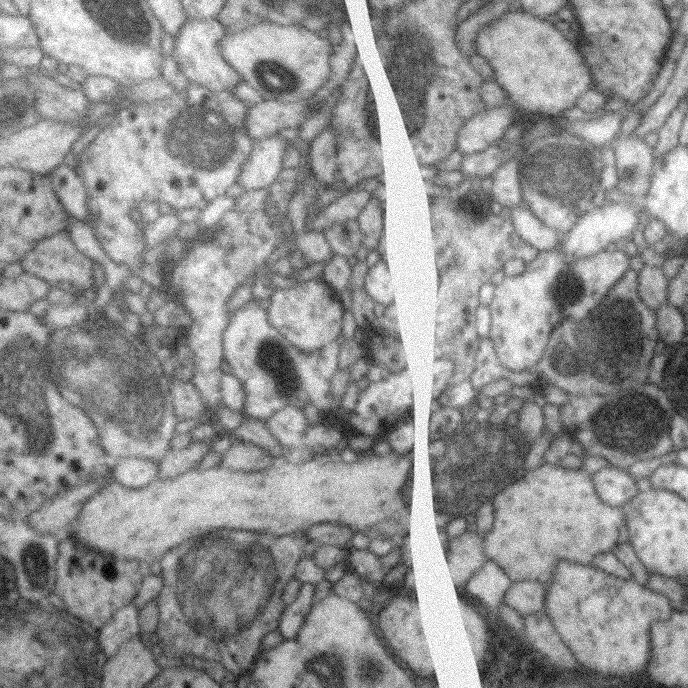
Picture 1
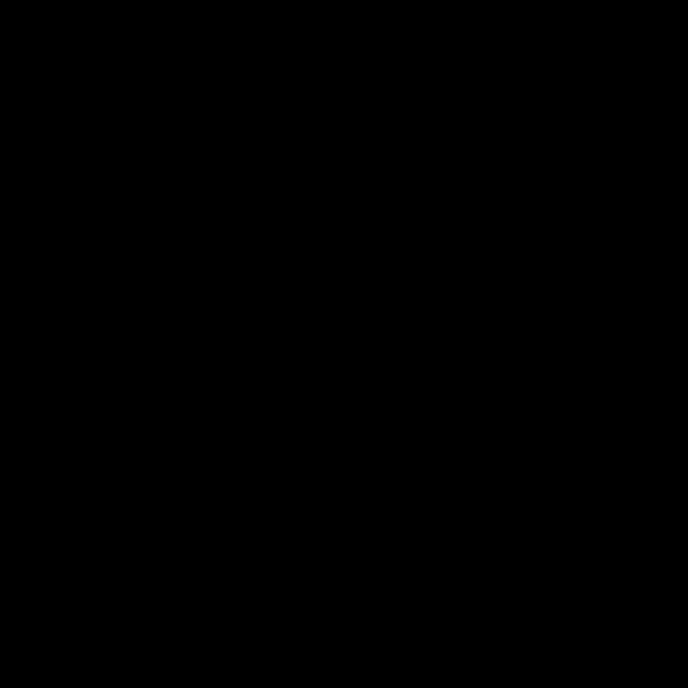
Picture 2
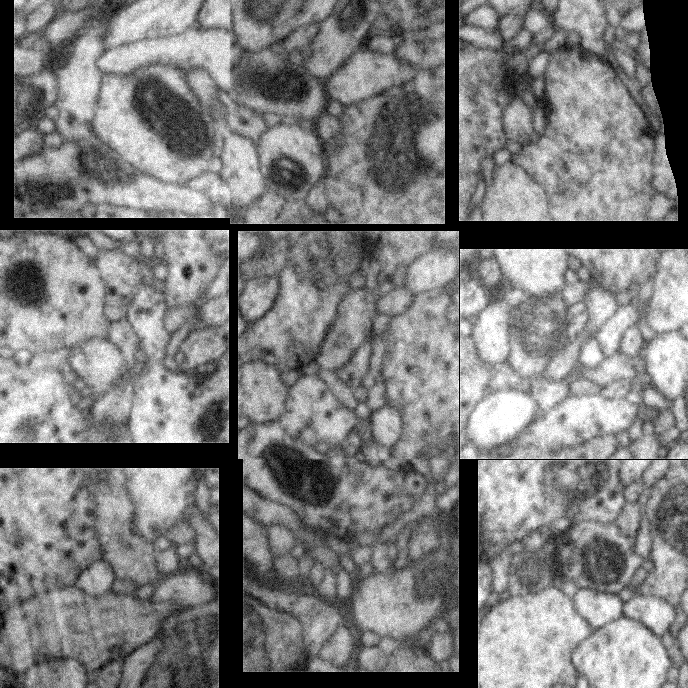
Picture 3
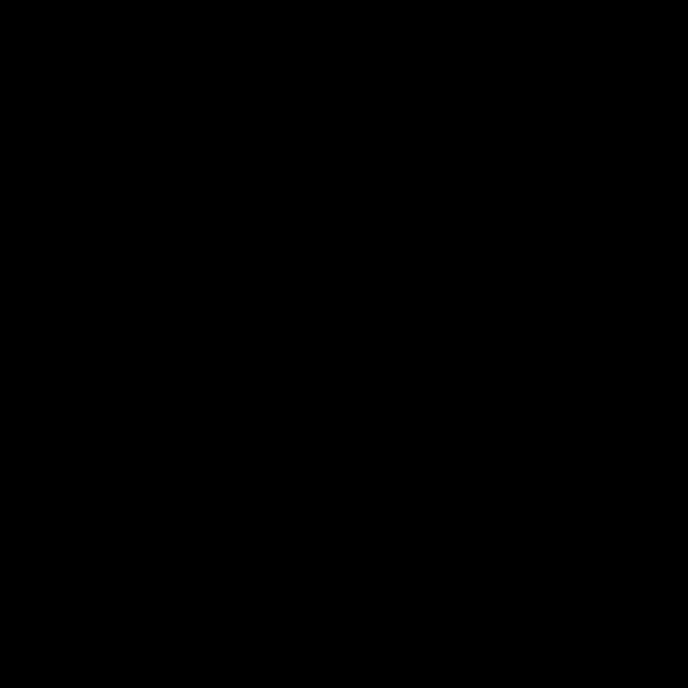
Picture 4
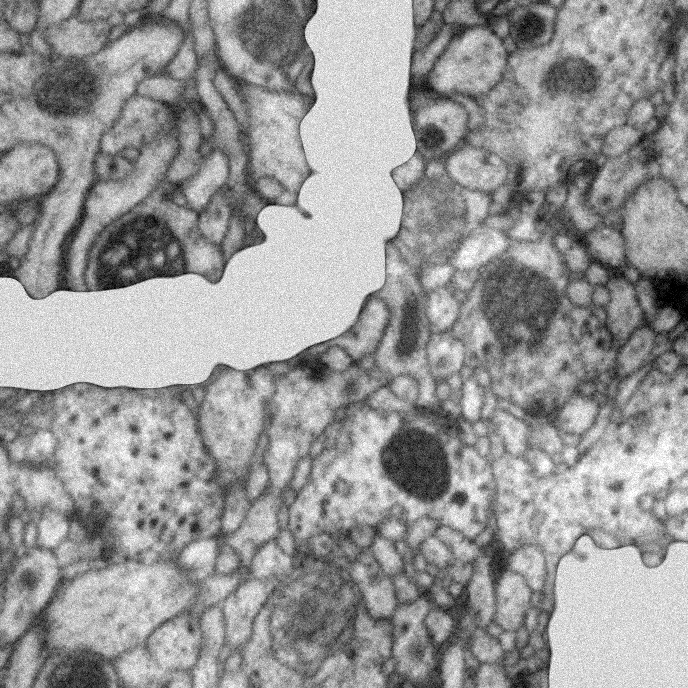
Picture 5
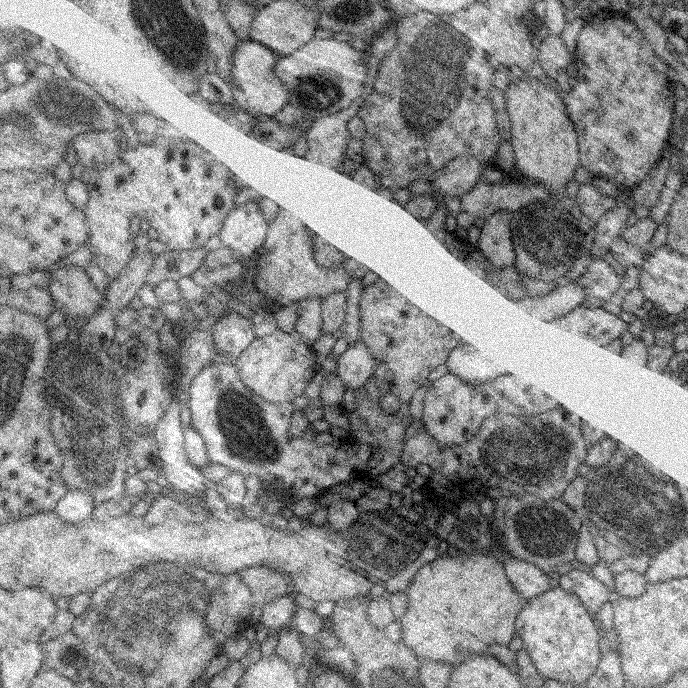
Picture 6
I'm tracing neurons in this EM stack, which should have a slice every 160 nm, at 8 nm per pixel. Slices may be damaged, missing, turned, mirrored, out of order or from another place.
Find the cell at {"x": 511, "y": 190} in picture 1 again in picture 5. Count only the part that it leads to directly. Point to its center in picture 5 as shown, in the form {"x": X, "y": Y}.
{"x": 624, "y": 316}

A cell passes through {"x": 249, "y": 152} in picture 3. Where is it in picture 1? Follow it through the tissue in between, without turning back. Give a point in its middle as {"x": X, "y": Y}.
{"x": 198, "y": 49}

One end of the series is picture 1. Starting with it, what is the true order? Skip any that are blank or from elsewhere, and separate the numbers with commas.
1, 6, 3, 5

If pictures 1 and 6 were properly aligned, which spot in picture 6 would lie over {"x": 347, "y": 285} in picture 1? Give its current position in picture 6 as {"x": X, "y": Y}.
{"x": 323, "y": 348}

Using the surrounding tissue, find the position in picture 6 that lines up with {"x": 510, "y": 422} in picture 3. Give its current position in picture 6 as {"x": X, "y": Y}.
{"x": 481, "y": 378}

